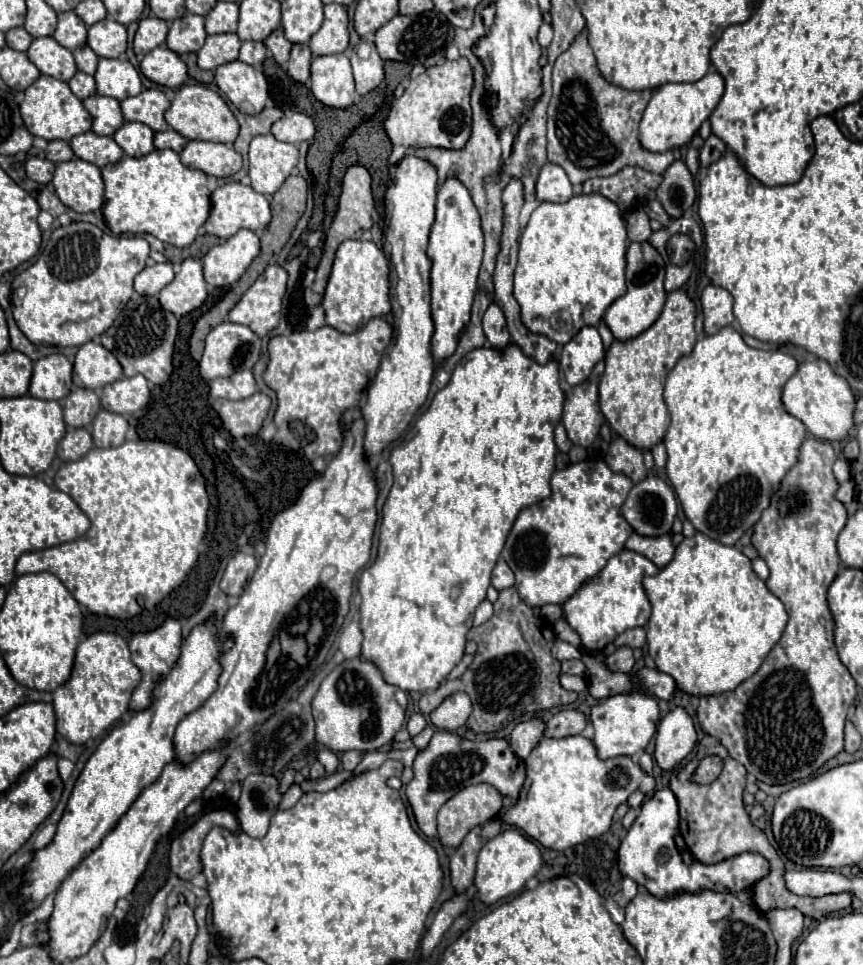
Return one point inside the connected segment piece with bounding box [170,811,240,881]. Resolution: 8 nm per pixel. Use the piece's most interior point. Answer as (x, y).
(185, 852)

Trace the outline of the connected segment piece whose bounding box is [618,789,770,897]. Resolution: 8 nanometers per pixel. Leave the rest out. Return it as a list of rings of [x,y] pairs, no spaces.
[[[670,789],[656,791],[648,801],[642,803],[640,815],[636,817],[636,821],[632,823],[632,827],[628,829],[626,837],[620,843],[618,849],[620,873],[634,879],[638,885],[642,885],[648,893],[656,897],[668,897],[680,891],[688,893],[728,891],[736,895],[770,873],[770,863],[758,853],[742,853],[714,865],[704,865],[698,861],[686,865],[674,845],[676,825],[678,825],[678,803],[674,793]]]

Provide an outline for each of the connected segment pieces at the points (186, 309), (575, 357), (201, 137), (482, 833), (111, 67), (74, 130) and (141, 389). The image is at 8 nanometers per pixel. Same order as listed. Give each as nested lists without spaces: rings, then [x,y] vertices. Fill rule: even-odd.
[[[186,259],[180,265],[174,281],[160,291],[160,305],[174,315],[186,315],[200,307],[206,299],[206,281],[202,277],[202,263]]]
[[[584,327],[574,339],[570,339],[562,347],[558,355],[558,363],[566,381],[570,385],[578,385],[588,379],[590,371],[602,357],[604,357],[604,347],[598,329]]]
[[[204,84],[182,85],[176,91],[176,97],[172,101],[172,105],[168,107],[168,111],[164,113],[166,123],[178,131],[180,135],[184,135],[186,139],[198,139],[198,141],[218,141],[218,143],[234,143],[240,131],[240,125],[234,117],[234,113],[230,111],[230,107],[226,105],[226,101],[212,89]]]
[[[492,819],[486,825],[474,827],[466,835],[462,845],[456,849],[456,853],[450,857],[450,879],[452,879],[452,887],[456,895],[464,893],[472,885],[478,851],[484,847],[484,843],[494,839],[498,833],[500,833],[498,819]]]
[[[100,59],[94,79],[100,95],[114,97],[118,101],[142,91],[138,71],[122,59]]]
[[[40,75],[26,89],[24,101],[20,105],[20,113],[22,113],[24,125],[28,127],[28,131],[46,141],[54,141],[54,139],[70,141],[72,137],[90,131],[90,125],[92,125],[92,117],[84,109],[82,101],[70,91],[68,83],[54,79],[54,77],[46,77],[46,75]]]
[[[144,375],[122,377],[102,389],[102,407],[112,413],[134,413],[148,405],[150,389]]]

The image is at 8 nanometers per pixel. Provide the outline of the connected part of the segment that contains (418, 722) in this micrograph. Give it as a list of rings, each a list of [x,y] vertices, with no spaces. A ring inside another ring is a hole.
[[[414,713],[414,715],[408,719],[406,727],[408,727],[408,731],[410,731],[410,737],[416,737],[416,735],[426,727],[426,719],[422,717],[422,713]]]

